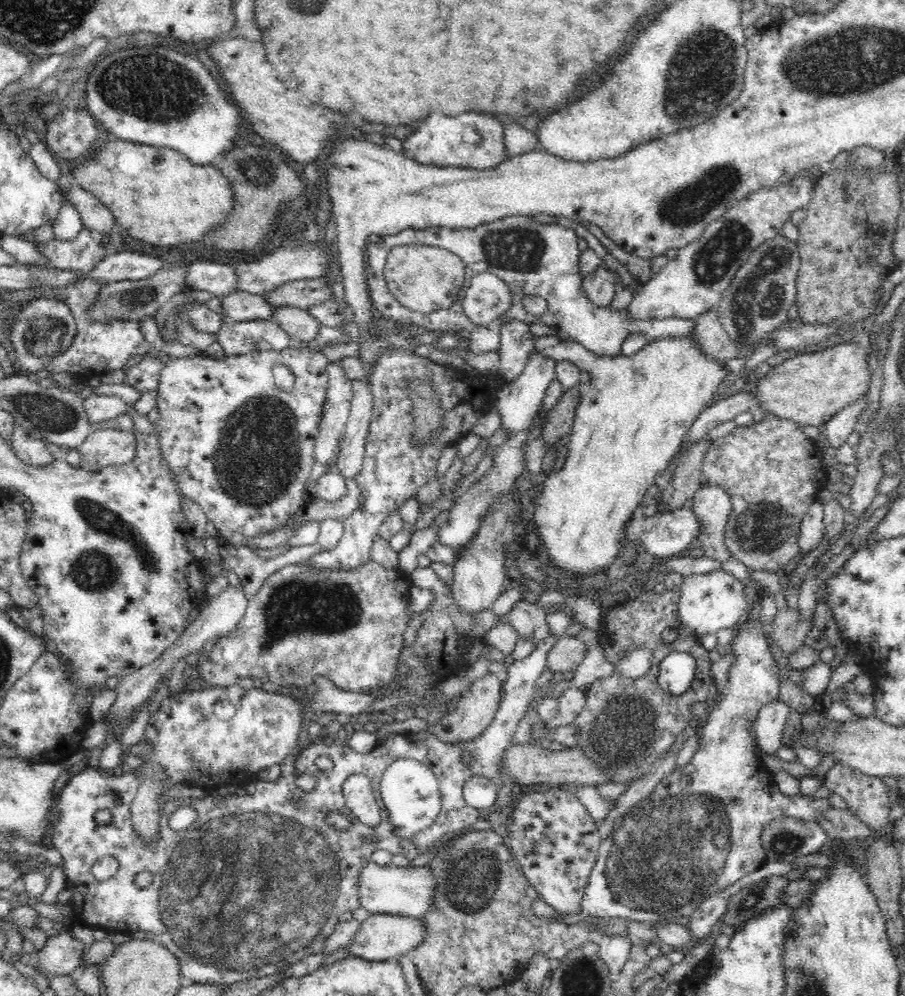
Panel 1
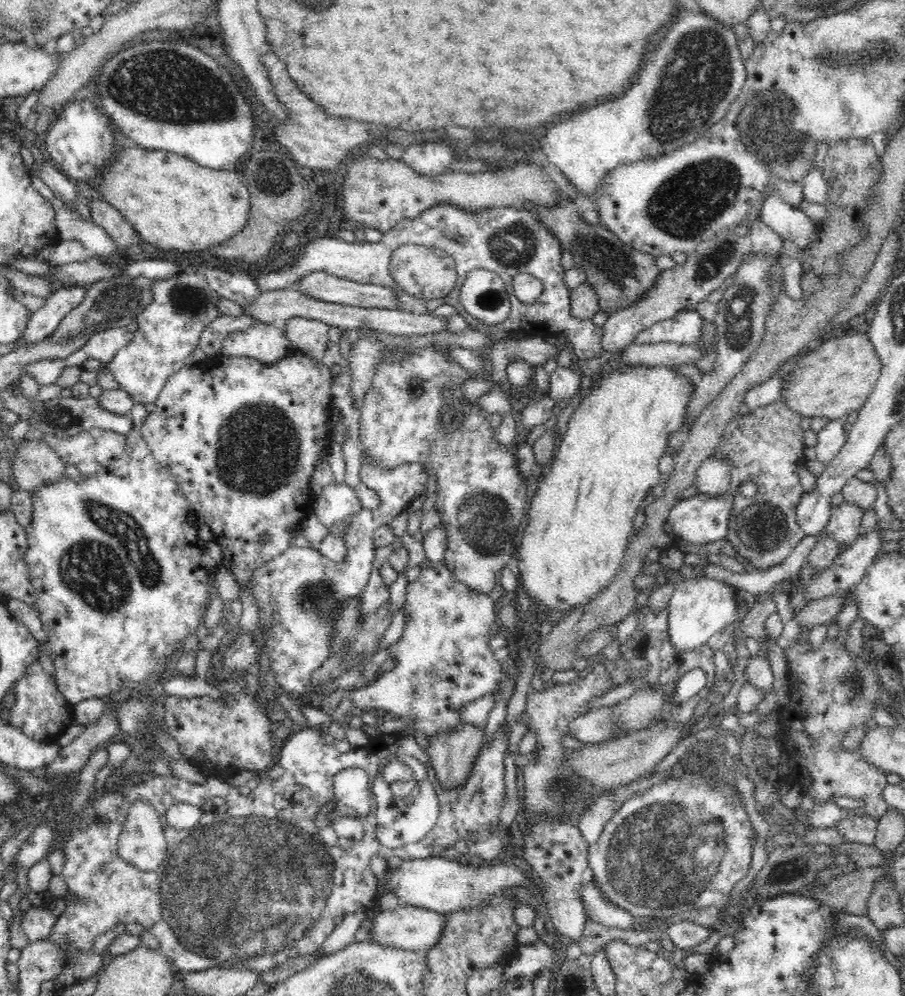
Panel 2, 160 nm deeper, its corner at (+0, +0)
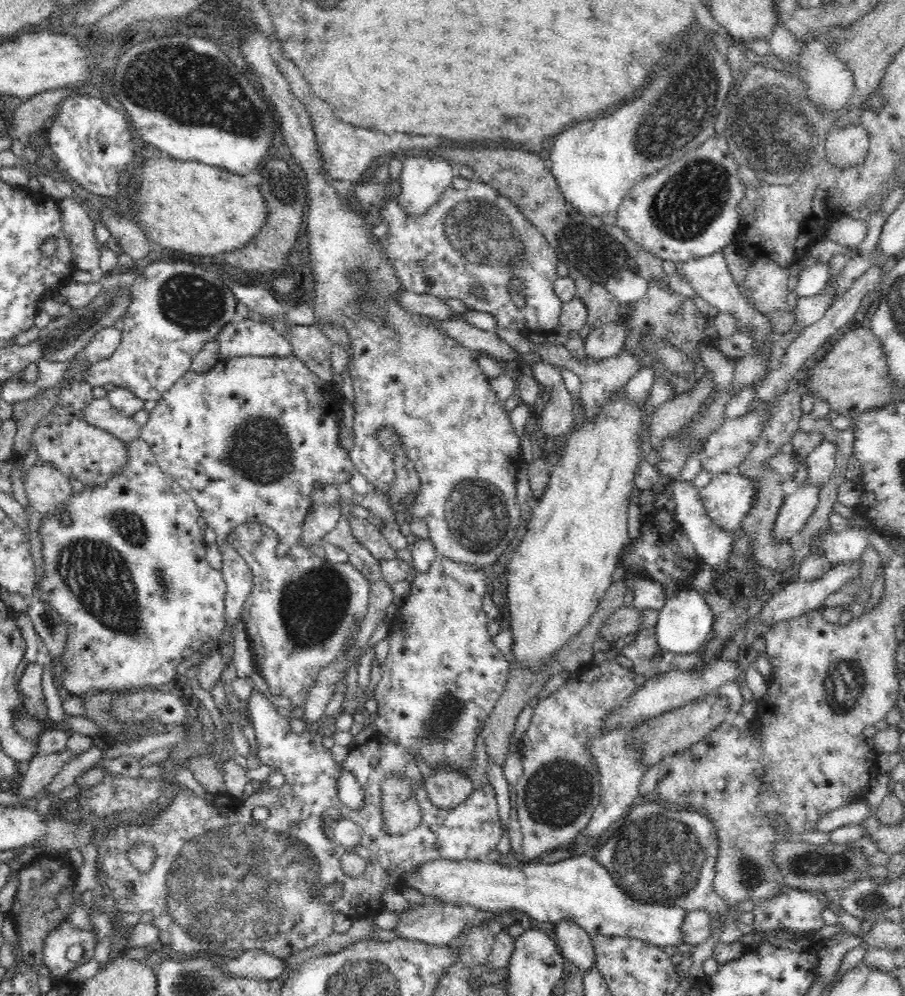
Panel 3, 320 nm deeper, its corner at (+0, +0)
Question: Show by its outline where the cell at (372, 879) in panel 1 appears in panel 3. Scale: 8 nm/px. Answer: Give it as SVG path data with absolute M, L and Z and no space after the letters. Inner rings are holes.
M589 853L570 857L554 864L530 862L517 867L501 865L496 861L483 858L474 861L432 860L418 866L418 870L412 870L408 874L405 888L409 887L416 888L420 894L426 896L427 900L434 898L435 902L450 903L459 907L466 904L480 911L494 913L507 914L508 908L524 912L537 926L547 927L548 924L556 925L562 920L571 920L589 934L636 938L659 947L678 946L684 943L682 926L684 926L687 910L678 906L648 904L634 900L618 887L609 870L606 870L606 867Z

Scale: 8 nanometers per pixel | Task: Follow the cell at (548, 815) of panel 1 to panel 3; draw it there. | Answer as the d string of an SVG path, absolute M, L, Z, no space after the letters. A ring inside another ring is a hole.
M562 920L555 925L559 951L576 969L586 975L595 966L594 947L590 934L571 920Z

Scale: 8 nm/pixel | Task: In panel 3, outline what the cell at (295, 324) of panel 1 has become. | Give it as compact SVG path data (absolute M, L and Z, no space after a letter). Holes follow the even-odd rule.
M316 324L293 325L285 332L293 353L324 382L332 383L333 369L330 361L333 342Z

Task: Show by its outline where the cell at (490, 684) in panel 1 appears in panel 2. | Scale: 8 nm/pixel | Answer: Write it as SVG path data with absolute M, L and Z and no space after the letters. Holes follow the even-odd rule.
M462 722L456 730L448 730L440 734L434 734L428 740L426 753L432 768L438 776L438 782L442 784L444 790L456 790L462 787L471 776L472 766L478 758L480 750L484 744L484 726L472 726L469 722Z

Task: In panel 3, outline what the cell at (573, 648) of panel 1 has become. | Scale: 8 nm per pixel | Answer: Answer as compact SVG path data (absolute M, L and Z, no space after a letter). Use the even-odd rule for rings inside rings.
M633 604L620 607L608 620L605 620L598 639L606 640L610 644L630 633L636 633L642 624L640 613L641 611Z

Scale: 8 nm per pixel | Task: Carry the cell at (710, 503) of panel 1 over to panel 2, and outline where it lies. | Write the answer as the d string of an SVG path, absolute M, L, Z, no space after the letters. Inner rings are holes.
M710 455L698 467L695 486L698 494L712 496L724 495L730 491L730 461L724 457Z

